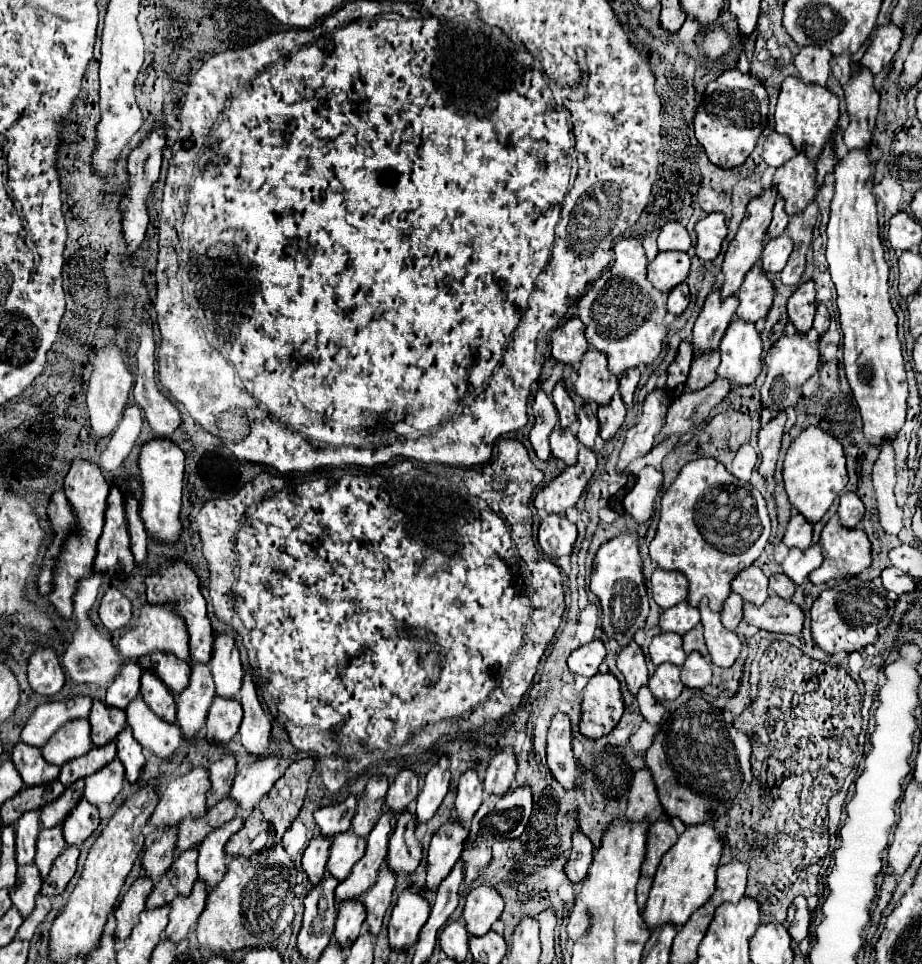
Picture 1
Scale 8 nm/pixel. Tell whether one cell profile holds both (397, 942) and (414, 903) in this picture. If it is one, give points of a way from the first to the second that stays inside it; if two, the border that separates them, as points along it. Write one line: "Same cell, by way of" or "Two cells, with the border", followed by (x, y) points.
Same cell, by way of (407, 927)

